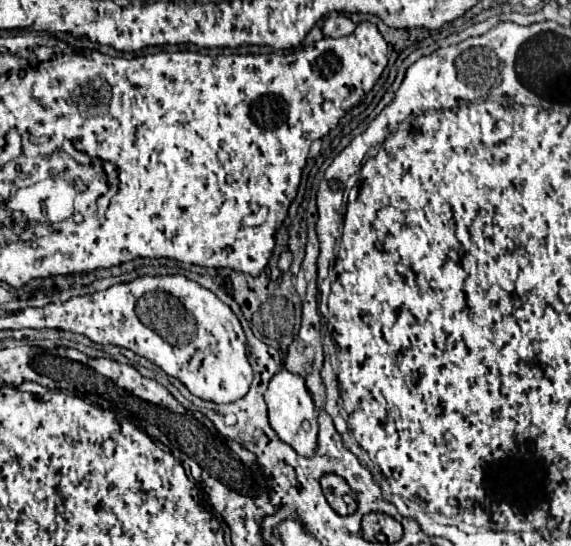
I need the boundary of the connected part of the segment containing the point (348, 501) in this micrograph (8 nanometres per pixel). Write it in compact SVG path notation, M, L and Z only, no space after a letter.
M324 474L322 480L322 490L324 490L324 496L328 500L328 504L342 516L346 514L354 514L356 512L356 492L346 484L344 478L336 476L336 474Z

